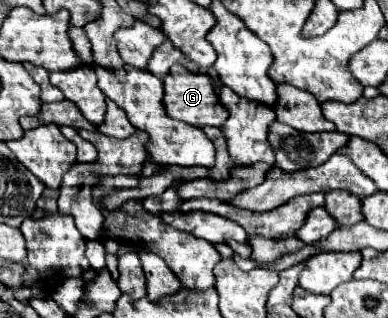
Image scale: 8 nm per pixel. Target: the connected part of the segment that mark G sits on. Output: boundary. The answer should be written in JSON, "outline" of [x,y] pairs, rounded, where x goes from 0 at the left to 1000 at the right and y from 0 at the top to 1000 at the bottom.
{"outline":[[[454,208],[443,226],[433,226],[423,239],[423,340],[428,358],[448,377],[469,377],[479,390],[495,396],[572,396],[588,352],[582,340],[567,327],[557,289],[552,289],[552,264],[541,258],[536,233],[526,226],[490,226],[474,208]]]}

